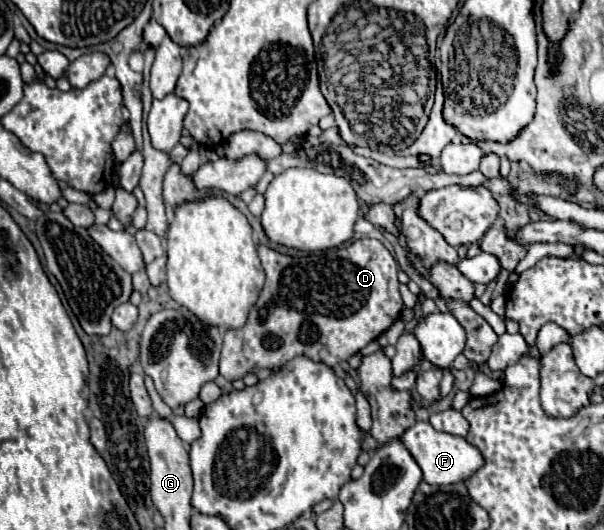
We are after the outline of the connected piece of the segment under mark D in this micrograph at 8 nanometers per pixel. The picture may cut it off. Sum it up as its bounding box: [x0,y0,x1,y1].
[220,239,402,381]

